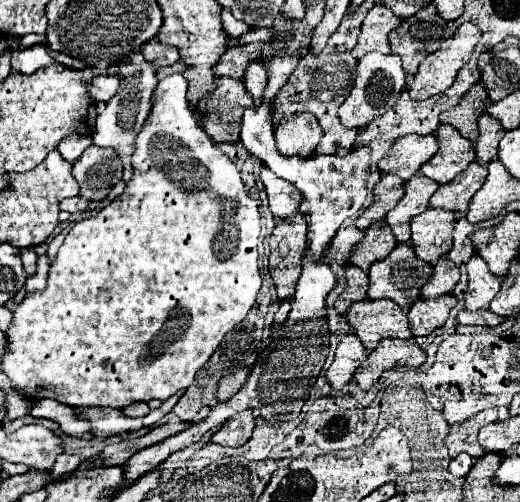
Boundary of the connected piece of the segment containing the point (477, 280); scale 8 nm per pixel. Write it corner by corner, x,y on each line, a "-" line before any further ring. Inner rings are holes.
472,255
466,261
466,271
468,271
468,291
464,293
464,303
468,311
476,309
488,309
488,303
500,289
500,277
492,275
480,259
480,255

